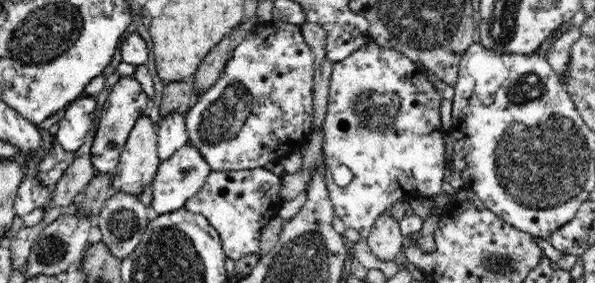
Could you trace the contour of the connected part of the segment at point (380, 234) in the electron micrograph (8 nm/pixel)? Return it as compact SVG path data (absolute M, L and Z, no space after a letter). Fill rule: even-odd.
M384 210L366 238L368 251L376 255L382 263L392 262L402 252L403 237L400 222L392 216L392 210Z

